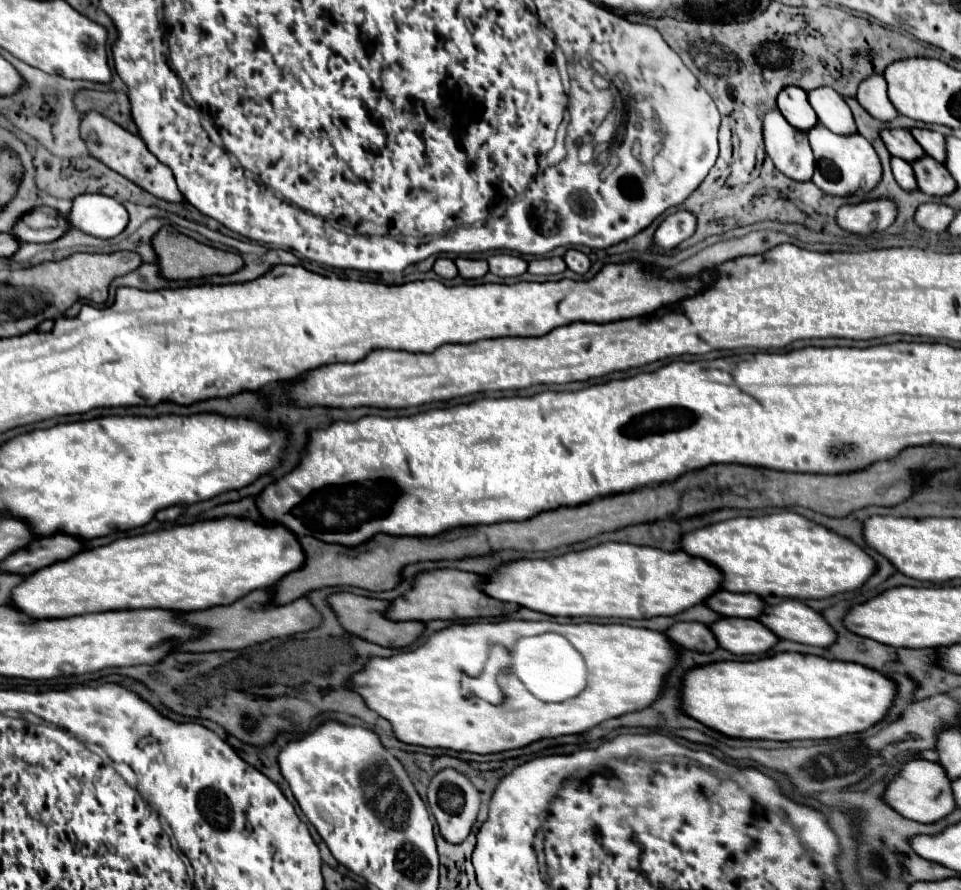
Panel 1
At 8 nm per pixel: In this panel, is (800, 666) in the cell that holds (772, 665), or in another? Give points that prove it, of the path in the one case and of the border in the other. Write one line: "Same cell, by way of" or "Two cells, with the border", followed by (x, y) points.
Same cell, by way of (786, 660)

